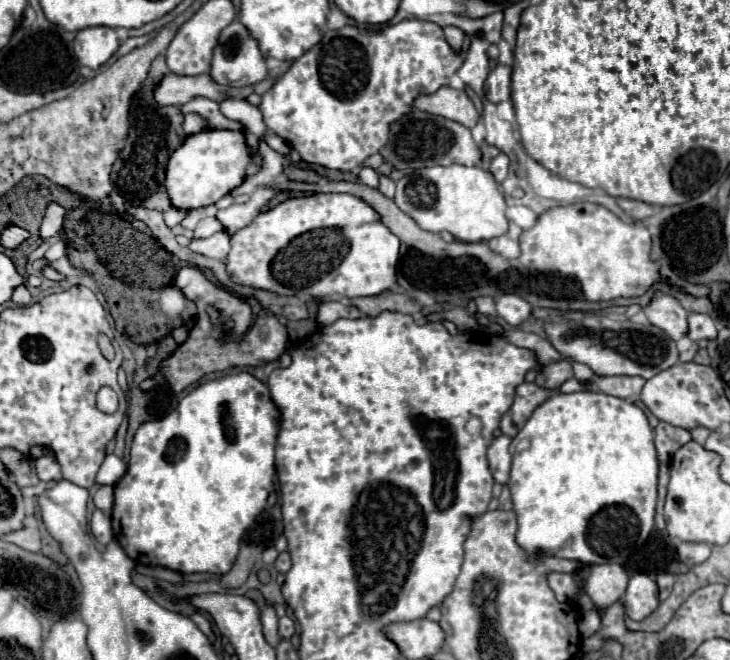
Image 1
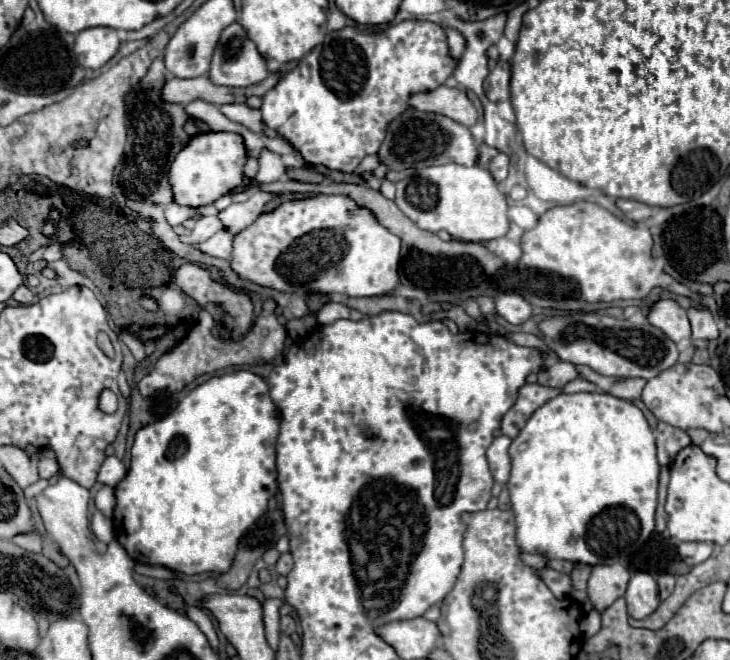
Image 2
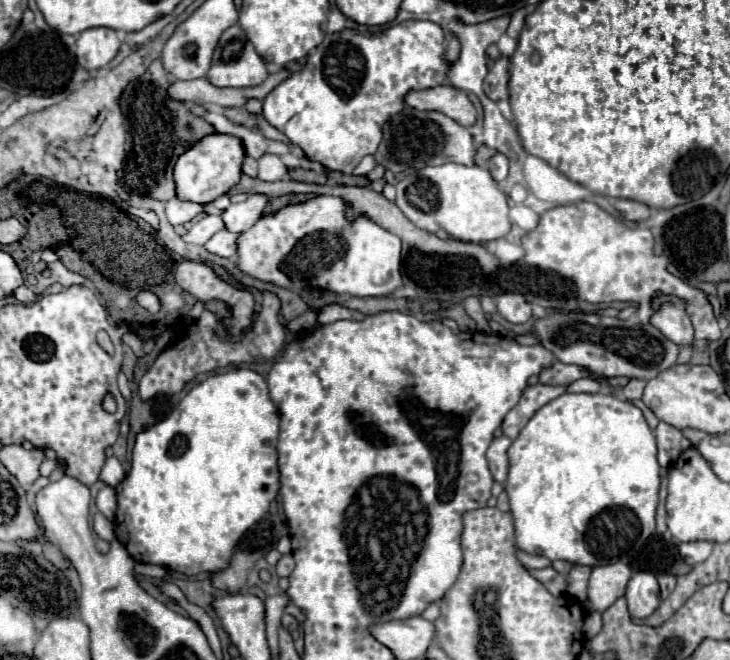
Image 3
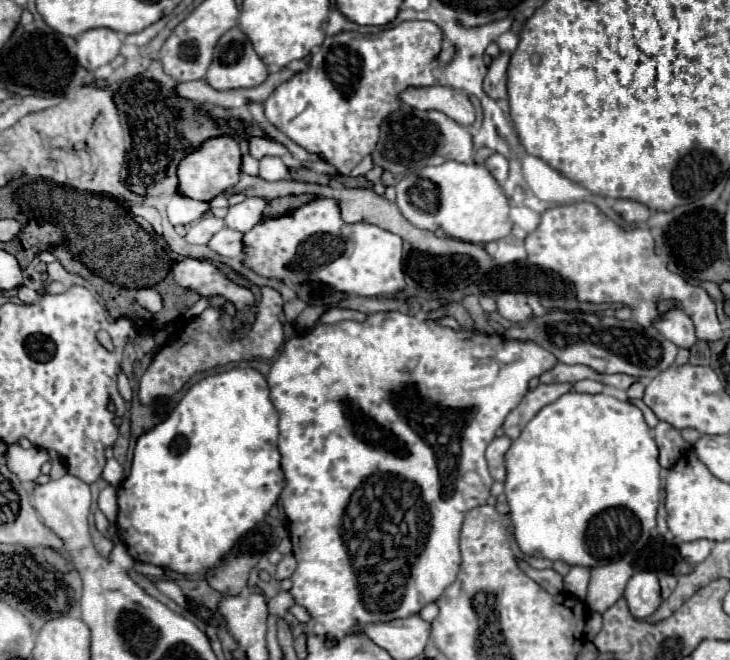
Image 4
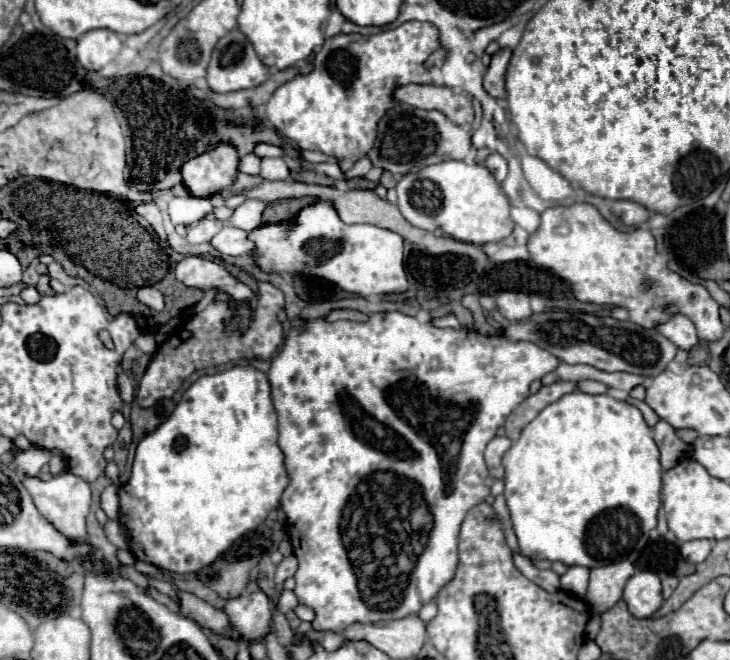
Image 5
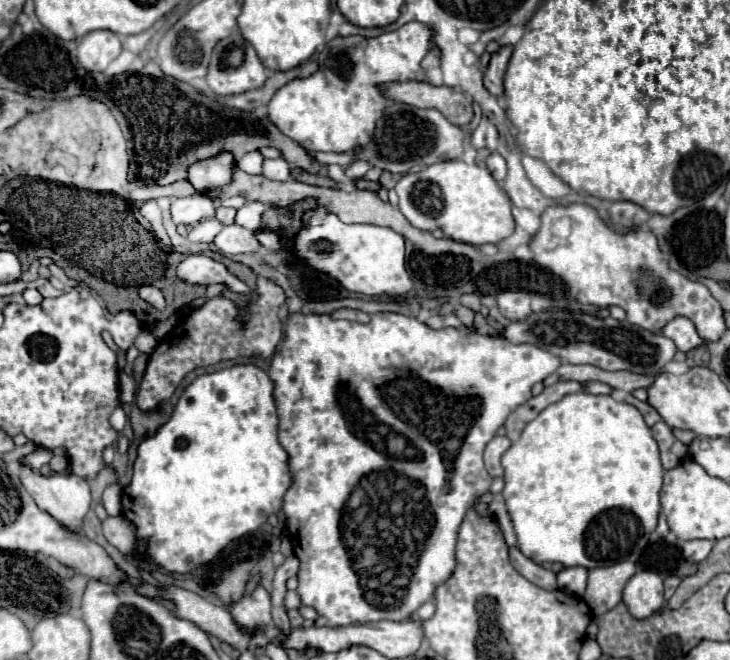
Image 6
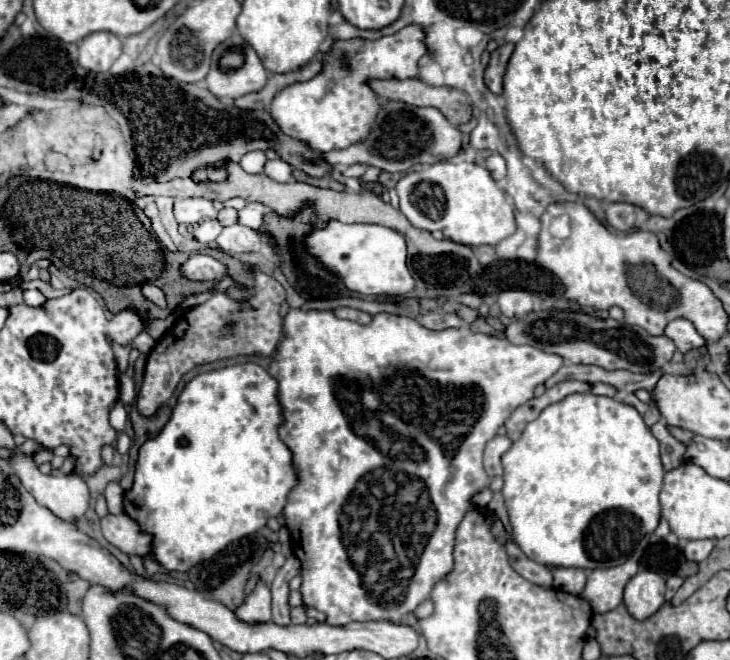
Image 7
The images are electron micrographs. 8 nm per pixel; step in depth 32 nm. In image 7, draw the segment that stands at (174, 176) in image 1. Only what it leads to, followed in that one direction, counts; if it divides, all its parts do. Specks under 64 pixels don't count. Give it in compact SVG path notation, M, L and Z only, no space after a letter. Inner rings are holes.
M220 164L204 166L202 170L192 174L194 180L224 180L224 172L220 172Z

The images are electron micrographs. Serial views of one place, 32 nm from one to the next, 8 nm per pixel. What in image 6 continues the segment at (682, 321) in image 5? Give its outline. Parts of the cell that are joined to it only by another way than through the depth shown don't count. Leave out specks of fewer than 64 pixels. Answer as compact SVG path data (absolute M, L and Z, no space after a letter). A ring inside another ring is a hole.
M678 316L672 322L668 322L664 326L662 334L668 336L676 344L676 348L682 350L682 352L688 352L688 350L692 350L692 348L696 348L696 346L700 346L704 342L698 336L694 324L688 318L684 318L684 316Z

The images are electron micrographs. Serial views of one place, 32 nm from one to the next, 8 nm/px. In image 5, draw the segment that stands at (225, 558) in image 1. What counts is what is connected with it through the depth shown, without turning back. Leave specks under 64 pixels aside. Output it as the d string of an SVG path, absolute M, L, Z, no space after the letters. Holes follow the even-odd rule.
M234 366L230 370L200 376L184 392L182 400L176 404L172 416L164 424L160 424L152 434L144 436L140 440L140 444L136 448L136 458L132 464L132 476L130 476L128 484L120 486L120 520L132 536L132 548L130 548L132 556L136 560L144 560L144 562L150 562L162 570L170 570L170 572L178 572L178 574L198 572L200 568L212 564L212 560L216 560L222 552L226 552L234 540L238 540L250 530L258 528L266 520L266 516L280 506L280 496L290 482L288 472L284 468L284 452L280 450L276 440L278 440L278 418L276 418L276 410L274 410L272 398L270 398L270 382L262 370L256 370L254 366Z

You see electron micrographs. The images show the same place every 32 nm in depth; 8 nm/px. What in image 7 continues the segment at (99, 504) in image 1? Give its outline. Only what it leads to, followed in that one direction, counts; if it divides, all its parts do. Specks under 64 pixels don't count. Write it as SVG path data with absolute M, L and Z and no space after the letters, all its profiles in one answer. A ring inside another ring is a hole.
M110 482L104 490L104 496L106 496L106 502L108 502L108 512L112 514L120 514L124 510L122 502L124 502L124 490L118 482Z

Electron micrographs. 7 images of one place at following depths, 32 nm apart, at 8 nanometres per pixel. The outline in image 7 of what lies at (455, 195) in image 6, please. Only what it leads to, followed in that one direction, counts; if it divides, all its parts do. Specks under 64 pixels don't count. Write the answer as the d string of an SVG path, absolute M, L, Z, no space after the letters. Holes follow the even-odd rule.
M442 160L420 172L408 172L398 184L400 210L420 230L440 230L444 238L464 246L496 246L516 232L514 202L502 192L490 172L466 160Z

